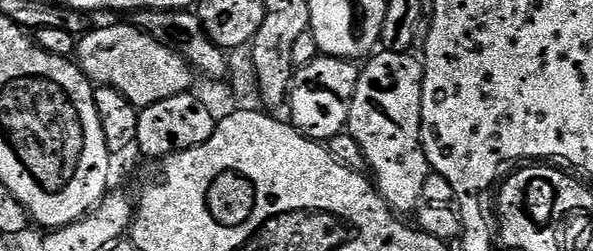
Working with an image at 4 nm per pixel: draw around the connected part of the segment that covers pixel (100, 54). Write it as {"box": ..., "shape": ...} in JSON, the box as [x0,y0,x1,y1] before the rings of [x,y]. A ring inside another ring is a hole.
{"box":[75,23,195,109],"shape":[[[125,23],[114,27],[94,26],[80,36],[75,59],[86,77],[102,87],[114,87],[138,109],[192,92],[195,72],[189,62],[172,47],[146,35],[141,28]]]}

